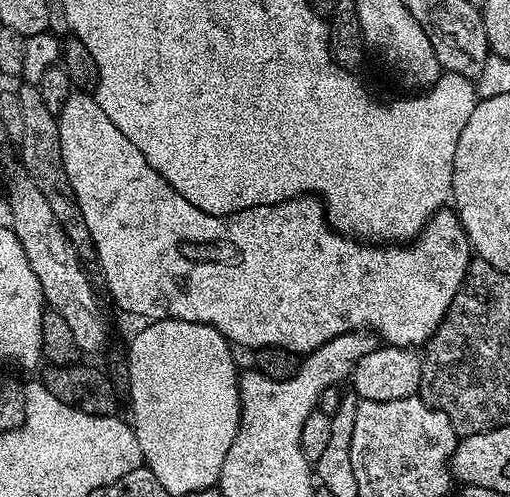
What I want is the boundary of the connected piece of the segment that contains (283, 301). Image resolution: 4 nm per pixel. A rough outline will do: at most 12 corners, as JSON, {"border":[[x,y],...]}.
{"border":[[73,92],[61,160],[112,300],[300,356],[419,348],[473,260],[314,196],[189,204]]}

